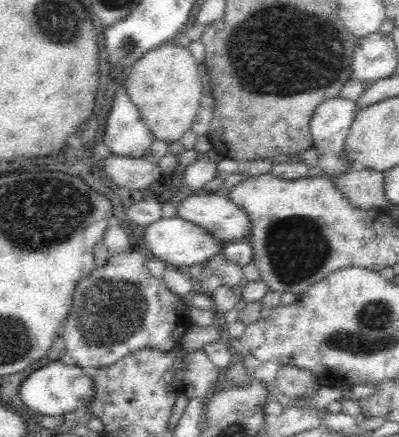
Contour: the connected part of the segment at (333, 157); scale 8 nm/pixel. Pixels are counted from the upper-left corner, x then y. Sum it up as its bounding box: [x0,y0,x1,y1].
[310,95,359,178]

